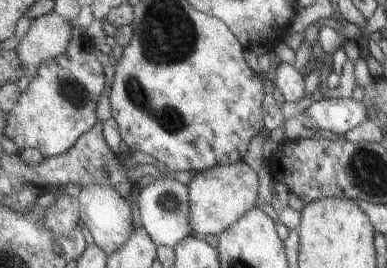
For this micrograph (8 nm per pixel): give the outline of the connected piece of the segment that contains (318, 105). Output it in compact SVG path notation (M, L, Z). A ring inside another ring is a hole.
M352 97L326 98L312 103L304 116L321 129L346 136L352 128L369 119L367 109L364 102Z

